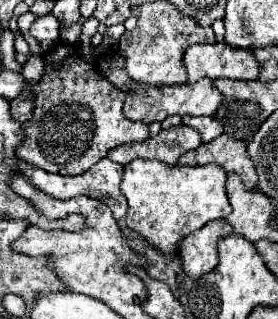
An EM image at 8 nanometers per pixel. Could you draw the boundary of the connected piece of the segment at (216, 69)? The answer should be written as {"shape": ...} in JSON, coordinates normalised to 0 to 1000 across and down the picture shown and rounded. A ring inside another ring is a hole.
{"shape":[[[813,132],[705,138],[662,163],[662,201],[676,213],[676,257],[748,245],[835,245],[835,251],[921,251],[935,232],[935,194],[899,150],[835,150]]]}

